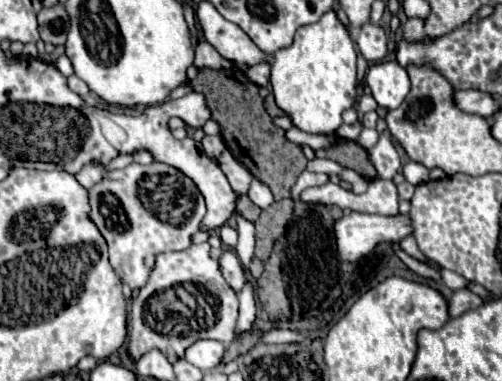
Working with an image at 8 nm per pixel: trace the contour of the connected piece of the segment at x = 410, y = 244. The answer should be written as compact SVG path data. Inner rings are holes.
M408 234L408 238L402 238L402 240L400 240L400 246L402 246L402 250L404 250L404 252L408 252L410 256L414 256L416 260L426 260L426 258L424 258L424 254L418 250L416 240L414 240L414 236L412 236L412 234Z

